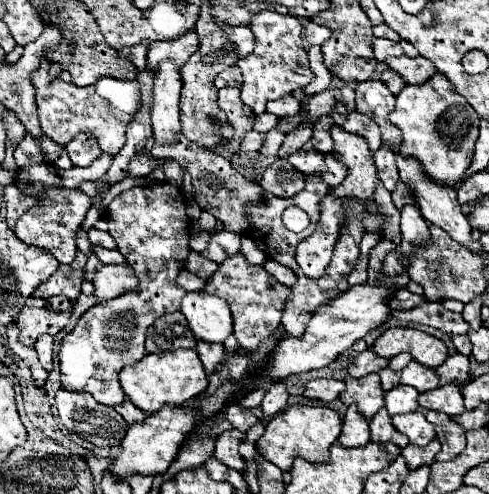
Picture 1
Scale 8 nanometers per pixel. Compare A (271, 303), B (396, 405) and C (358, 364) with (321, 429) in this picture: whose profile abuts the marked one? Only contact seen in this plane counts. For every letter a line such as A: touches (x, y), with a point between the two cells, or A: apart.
A: apart
B: apart
C: apart

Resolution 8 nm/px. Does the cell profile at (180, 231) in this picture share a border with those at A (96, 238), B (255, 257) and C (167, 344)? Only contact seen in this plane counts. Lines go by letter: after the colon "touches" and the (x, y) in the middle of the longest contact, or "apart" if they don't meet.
A: touches (112, 238)
B: apart
C: touches (152, 324)

